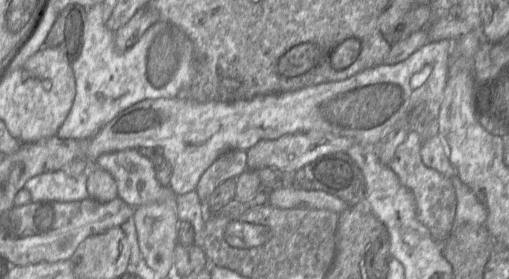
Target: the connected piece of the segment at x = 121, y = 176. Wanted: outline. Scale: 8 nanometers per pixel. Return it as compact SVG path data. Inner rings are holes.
M137 149L102 154L94 164L113 176L117 183L118 198L124 200L130 206L138 207L153 203L163 203L177 209L177 195L170 186L162 186L158 182L156 178L157 167L149 159L142 156Z

